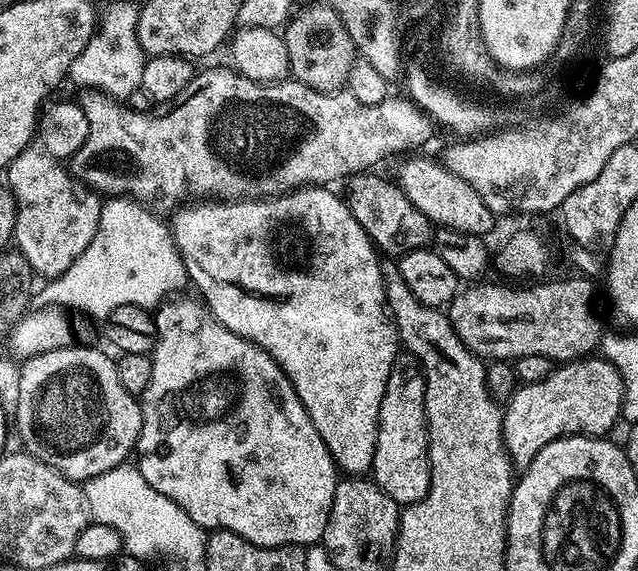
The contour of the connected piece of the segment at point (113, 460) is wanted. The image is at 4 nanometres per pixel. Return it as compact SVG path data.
M70 345L63 349L55 349L51 353L43 353L42 355L36 355L30 359L26 359L20 364L20 368L17 429L21 431L21 435L25 439L24 450L28 454L43 460L47 465L54 467L59 474L66 475L67 478L74 481L86 481L99 477L100 474L107 473L111 468L124 464L134 454L137 439L141 436L141 405L138 396L132 395L123 387L123 383L120 381L119 373L117 372L116 362L112 358L109 360L103 352L96 351L93 347L76 347L76 345Z

